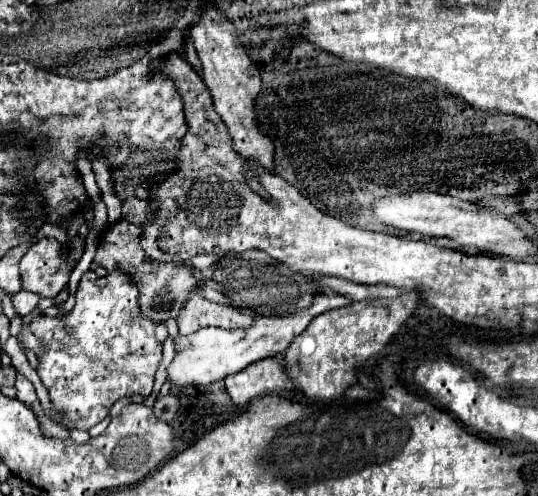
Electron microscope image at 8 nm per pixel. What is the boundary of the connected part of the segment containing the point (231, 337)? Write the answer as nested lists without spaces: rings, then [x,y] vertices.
[[[316,293],[316,301],[304,313],[292,313],[292,315],[270,315],[270,317],[256,317],[254,325],[248,329],[218,329],[218,327],[206,327],[192,335],[180,335],[176,341],[176,357],[168,365],[168,379],[174,385],[208,385],[218,379],[224,379],[228,375],[234,375],[248,367],[254,361],[274,357],[288,349],[288,345],[294,341],[296,335],[300,335],[308,323],[330,309],[346,307],[352,301],[342,295],[330,295],[330,293]]]

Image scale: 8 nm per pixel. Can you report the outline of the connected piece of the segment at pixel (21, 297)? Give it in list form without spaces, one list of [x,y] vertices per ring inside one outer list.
[[[21,290],[11,297],[12,304],[21,317],[29,315],[38,305],[39,295]]]

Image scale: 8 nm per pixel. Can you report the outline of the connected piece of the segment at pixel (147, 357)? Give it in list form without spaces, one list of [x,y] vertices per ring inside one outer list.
[[[86,271],[82,281],[80,281],[80,287],[78,287],[78,293],[76,293],[76,307],[64,315],[64,317],[46,317],[46,315],[38,315],[32,323],[32,333],[38,337],[38,339],[44,339],[44,357],[38,357],[38,367],[36,367],[36,373],[42,381],[42,385],[48,389],[48,395],[50,395],[50,401],[52,401],[52,407],[54,411],[62,413],[64,415],[64,425],[66,427],[76,427],[76,429],[84,429],[88,431],[90,427],[94,427],[96,423],[100,423],[102,419],[108,417],[108,411],[110,407],[120,399],[120,397],[126,397],[126,395],[139,394],[147,398],[151,395],[156,371],[162,360],[162,345],[156,341],[156,335],[154,335],[154,323],[148,321],[148,319],[138,319],[138,289],[136,289],[136,283],[132,281],[132,277],[128,273],[108,273],[106,277],[98,277],[94,271]]]

